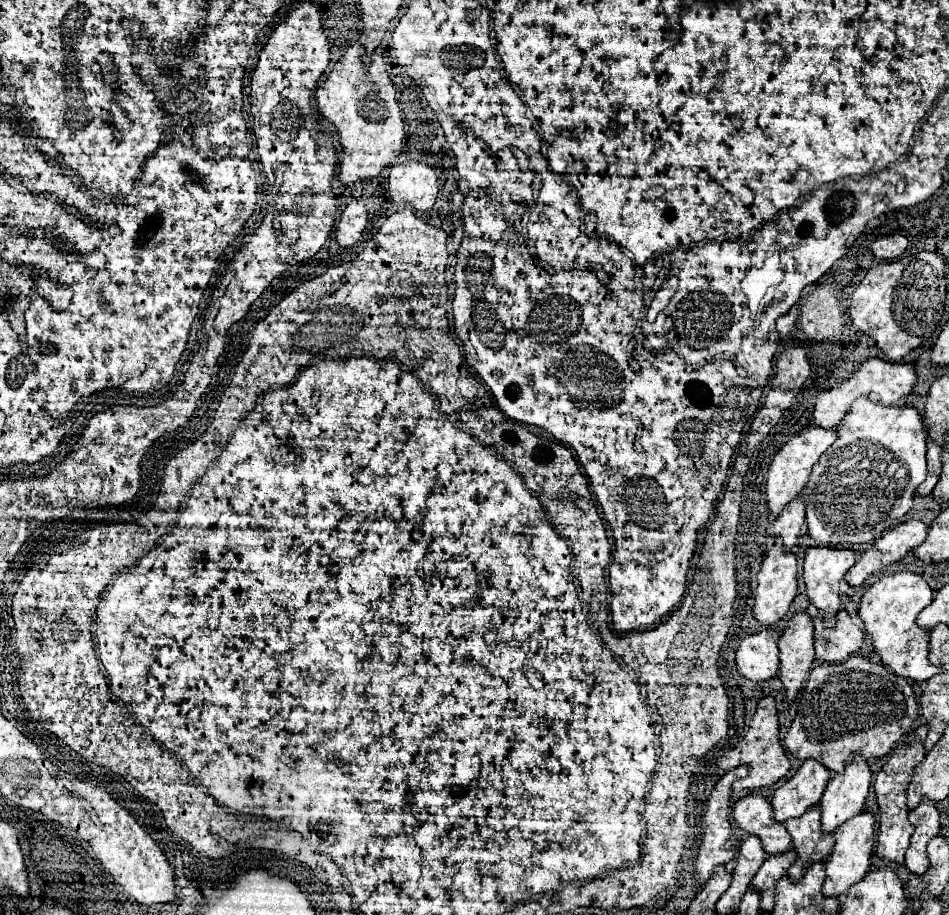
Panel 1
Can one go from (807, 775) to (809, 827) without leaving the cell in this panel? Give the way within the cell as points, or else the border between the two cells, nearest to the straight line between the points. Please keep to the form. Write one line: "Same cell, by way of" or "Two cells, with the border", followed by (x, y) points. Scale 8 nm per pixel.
Two cells, with the border (785, 823), (790, 818), (797, 818), (798, 816), (802, 816), (804, 812), (808, 811), (808, 808), (811, 808), (815, 805), (819, 805)

